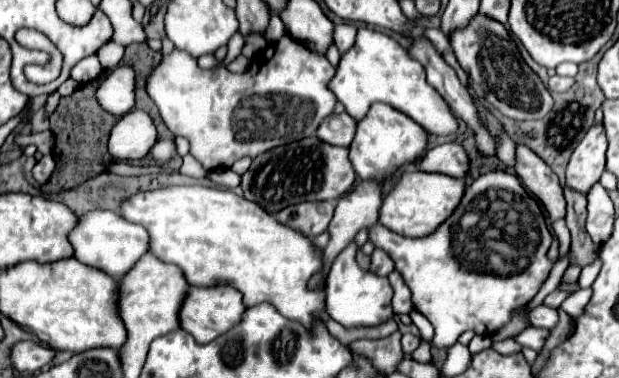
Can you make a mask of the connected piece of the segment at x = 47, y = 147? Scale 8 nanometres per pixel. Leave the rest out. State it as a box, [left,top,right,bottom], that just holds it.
[16,130,54,155]

